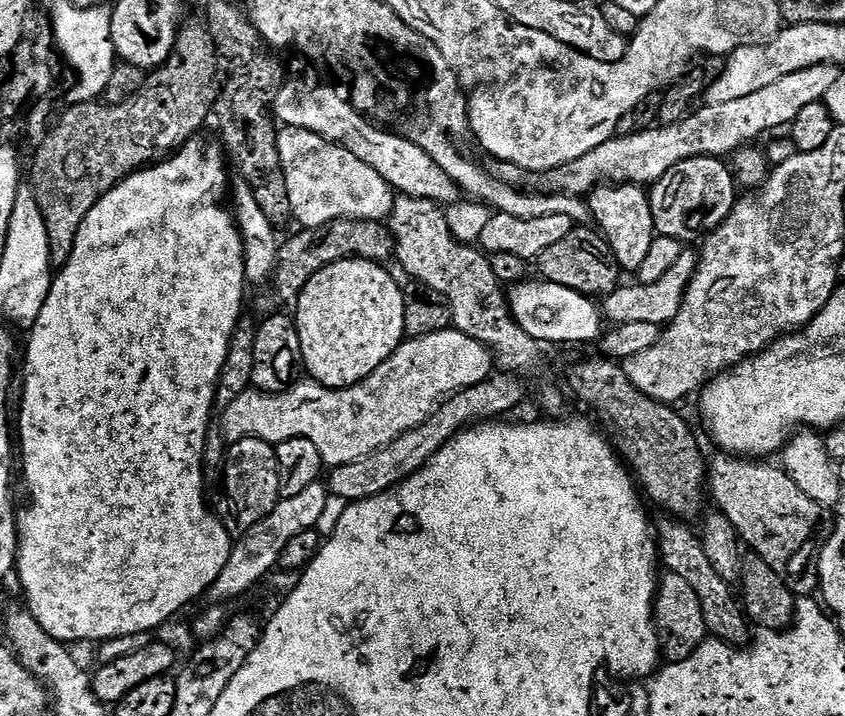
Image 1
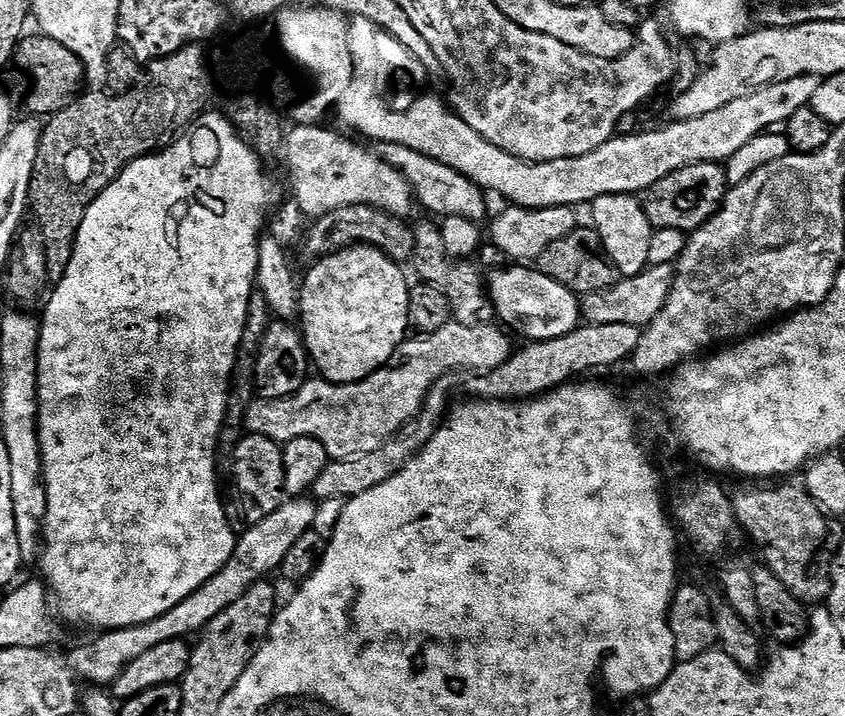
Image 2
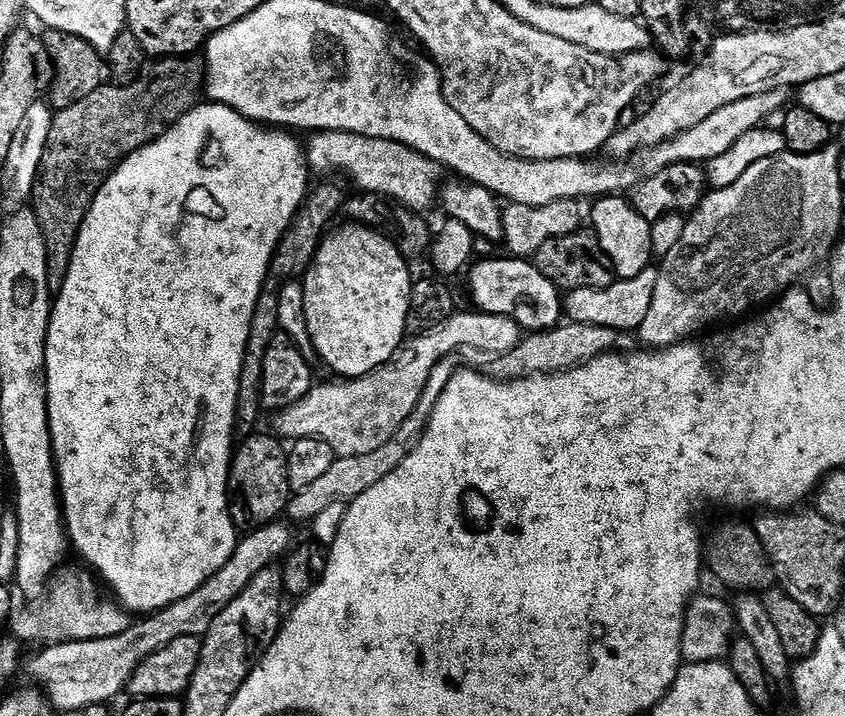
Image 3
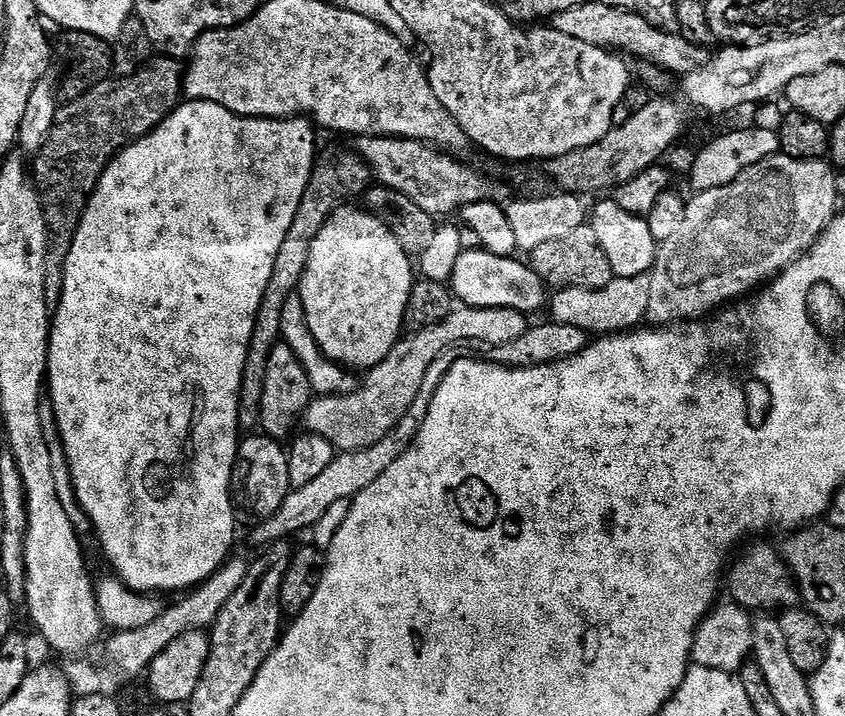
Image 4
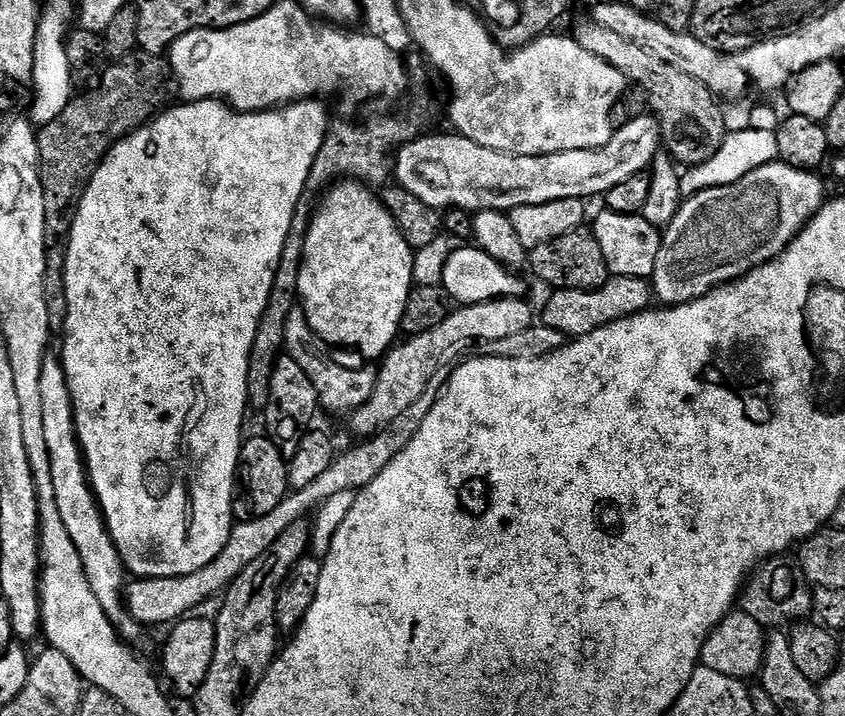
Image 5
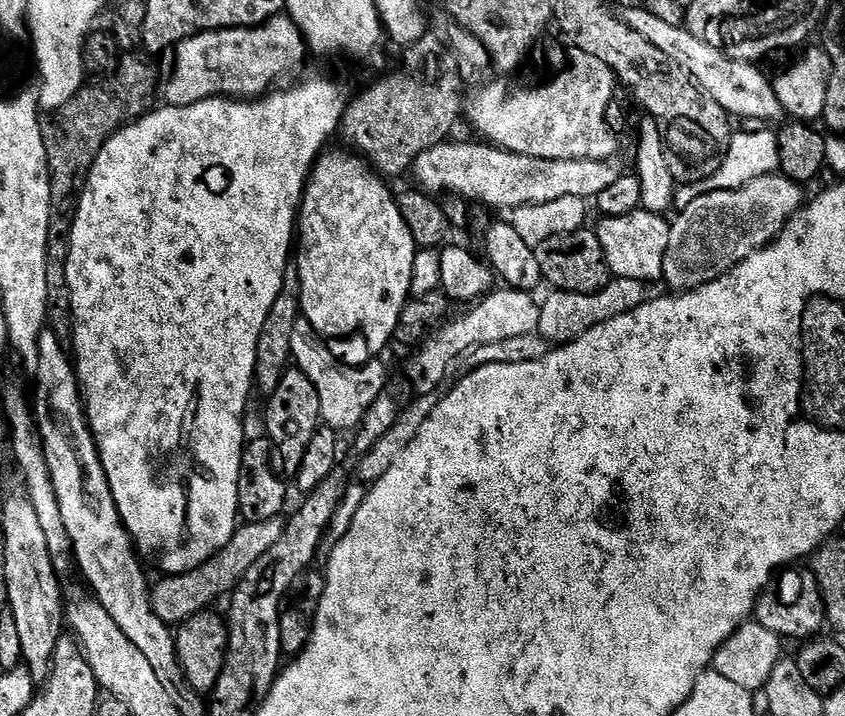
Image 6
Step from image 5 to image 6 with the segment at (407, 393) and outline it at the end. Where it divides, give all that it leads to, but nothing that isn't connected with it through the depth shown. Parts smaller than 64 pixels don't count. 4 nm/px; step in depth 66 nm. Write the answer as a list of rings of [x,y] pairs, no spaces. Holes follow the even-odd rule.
[[[501,287],[475,301],[465,316],[449,319],[439,330],[432,333],[423,344],[415,349],[416,357],[408,364],[408,380],[413,393],[425,396],[439,389],[439,384],[448,376],[455,360],[459,361],[471,348],[481,348],[505,338],[519,338],[521,334],[539,332],[540,304],[530,292],[519,292],[517,288]]]

